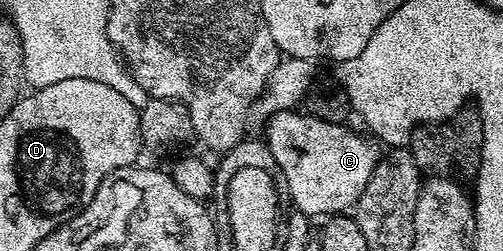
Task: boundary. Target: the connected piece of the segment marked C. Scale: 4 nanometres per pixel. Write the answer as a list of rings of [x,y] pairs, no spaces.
[[[293,109],[270,115],[268,122],[271,123],[265,134],[278,173],[283,174],[287,190],[295,201],[294,209],[308,216],[335,216],[350,211],[359,201],[361,192],[365,192],[365,184],[369,184],[373,168],[377,168],[380,147],[366,133],[358,134],[342,126],[342,121],[320,117],[314,112],[299,113],[298,109]]]

